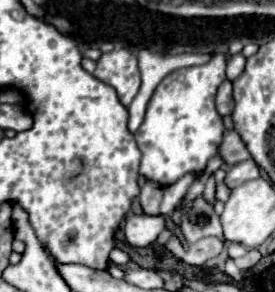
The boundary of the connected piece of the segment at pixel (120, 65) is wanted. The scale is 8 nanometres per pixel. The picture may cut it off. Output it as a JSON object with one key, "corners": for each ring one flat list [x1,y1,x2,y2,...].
{"corners":[[126,48,102,54,102,58,96,64,94,76,104,84,112,86,118,92,118,98,124,106,130,106,130,102,138,94,140,88,138,60]]}

